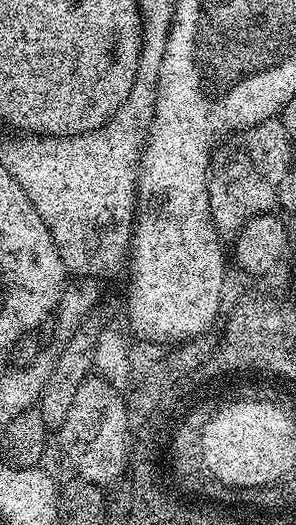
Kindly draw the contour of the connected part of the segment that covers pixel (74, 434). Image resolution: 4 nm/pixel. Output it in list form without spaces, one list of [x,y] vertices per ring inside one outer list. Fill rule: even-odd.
[[[90,375],[80,382],[80,390],[72,401],[72,410],[68,410],[68,418],[64,418],[60,429],[60,449],[65,463],[70,463],[78,471],[75,473],[90,484],[114,486],[126,476],[122,469],[123,445],[126,441],[125,428],[130,425],[130,419],[123,393],[118,392],[121,391],[101,376]]]

